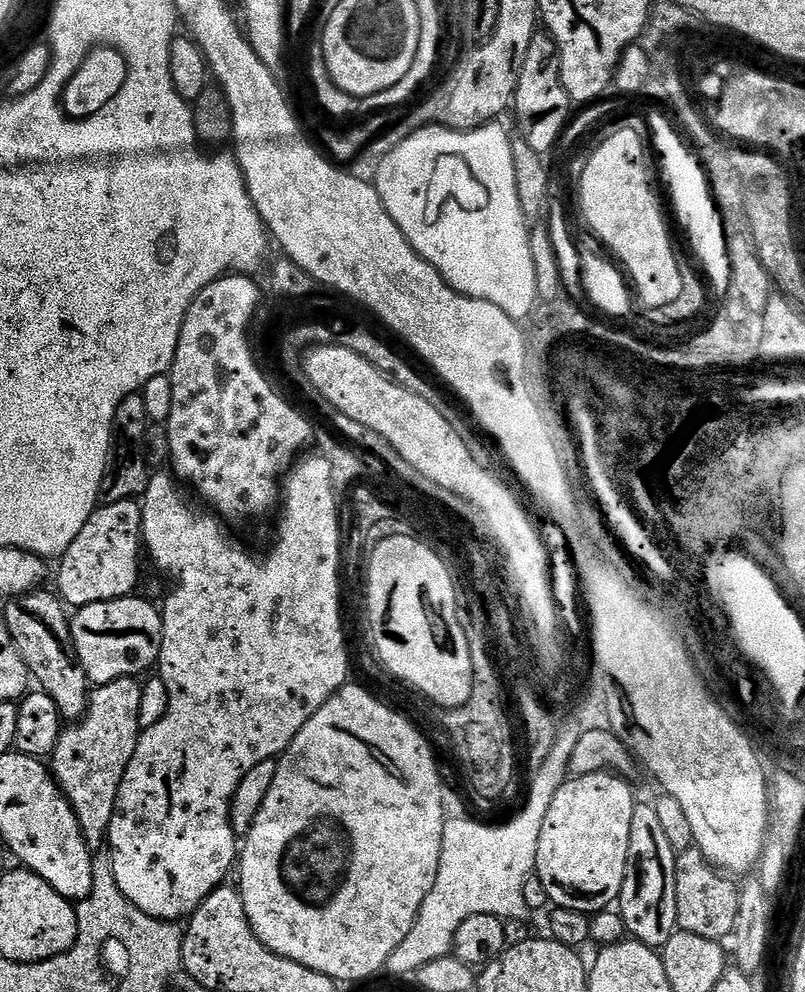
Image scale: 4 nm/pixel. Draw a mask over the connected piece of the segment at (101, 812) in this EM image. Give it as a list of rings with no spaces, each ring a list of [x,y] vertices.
[[[127,676],[91,689],[88,709],[79,722],[63,729],[50,757],[50,768],[68,804],[80,823],[80,835],[93,854],[105,847],[108,827],[114,818],[118,790],[142,731],[138,709],[142,702],[142,684]]]

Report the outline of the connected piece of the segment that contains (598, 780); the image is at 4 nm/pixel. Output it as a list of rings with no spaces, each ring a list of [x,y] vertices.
[[[605,770],[603,772],[570,778],[554,794],[554,802],[550,802],[550,810],[546,810],[546,818],[542,822],[542,834],[538,834],[538,854],[536,855],[536,870],[534,875],[541,880],[549,901],[555,907],[580,911],[585,914],[595,914],[611,909],[619,901],[622,882],[626,878],[626,858],[630,854],[630,818],[634,818],[634,810],[638,803],[637,797],[632,797],[631,786],[624,780],[627,779],[623,775],[613,774]]]

